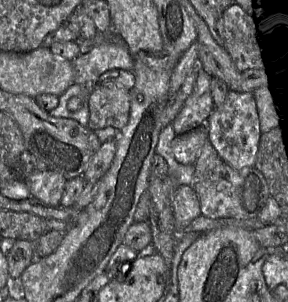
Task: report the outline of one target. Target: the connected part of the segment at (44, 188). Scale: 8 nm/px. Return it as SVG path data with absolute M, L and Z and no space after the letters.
M36 171L24 179L30 197L36 198L50 206L60 204L67 178L62 174L51 171Z

